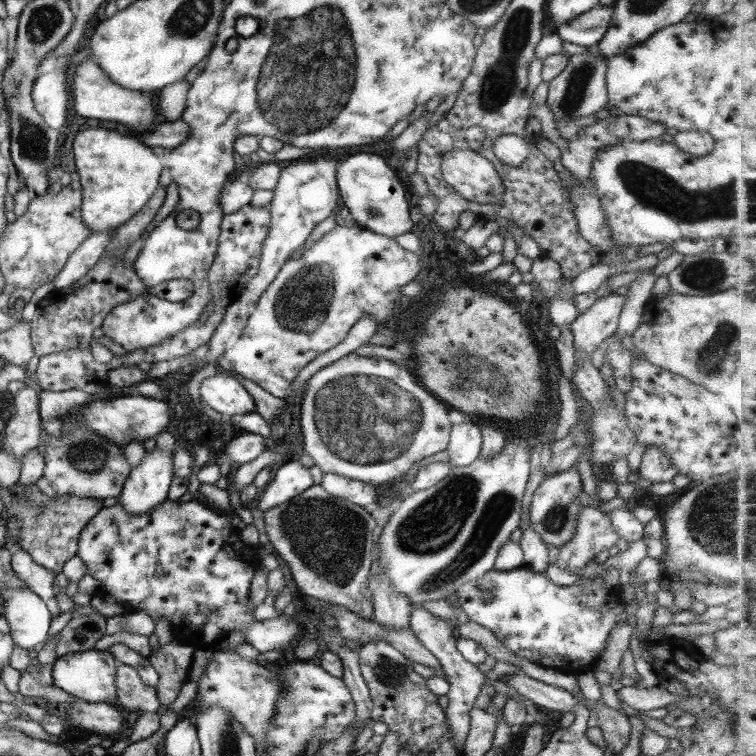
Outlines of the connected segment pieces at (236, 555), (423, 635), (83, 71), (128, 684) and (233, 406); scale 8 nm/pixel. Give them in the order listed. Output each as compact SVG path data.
M165 499L161 501L159 505L154 506L153 510L145 512L145 514L129 514L129 512L123 512L123 507L119 502L115 502L110 507L103 507L90 522L87 522L85 526L79 531L79 536L77 539L77 550L76 555L79 560L86 566L86 573L95 578L98 584L102 586L102 594L110 596L115 600L120 600L124 602L126 608L129 610L138 610L139 612L144 612L149 618L155 623L164 618L167 620L167 624L174 629L176 636L182 641L186 641L196 647L215 647L222 638L225 638L227 634L235 632L235 630L240 630L243 635L243 640L247 644L251 644L255 650L259 653L267 652L267 650L279 649L282 651L285 646L287 646L288 641L291 640L297 633L297 625L291 623L287 620L284 615L280 617L274 617L271 619L260 619L256 620L253 617L253 609L250 609L250 602L248 599L248 592L250 588L250 582L255 571L260 566L258 548L250 546L241 539L239 539L239 531L236 528L235 520L228 520L225 516L213 512L207 505L199 503L195 499L191 499L187 502L170 501Z
M413 609L408 618L408 628L417 637L417 640L439 661L441 672L450 684L445 697L448 700L447 707L443 710L445 722L453 742L453 748L459 753L468 734L473 703L481 690L481 686L487 683L486 675L481 673L476 666L469 664L456 649L456 633L453 624L449 621L431 615L425 609Z
M91 59L81 61L73 71L73 110L83 118L95 118L95 120L109 120L119 122L125 128L133 130L132 134L149 132L155 120L156 104L149 96L143 96L141 91L129 90L110 81L105 74Z
M116 664L115 686L117 707L129 717L161 708L156 688L145 686L133 667Z
M219 374L205 378L199 386L200 399L219 414L233 416L235 420L254 410L251 396L237 380Z

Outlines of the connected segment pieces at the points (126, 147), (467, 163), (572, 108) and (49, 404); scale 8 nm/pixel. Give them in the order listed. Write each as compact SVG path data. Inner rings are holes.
M87 128L73 140L74 170L82 188L81 220L89 232L107 232L125 224L151 198L163 166L151 147L133 135Z
M467 149L452 150L441 158L442 178L461 198L479 204L500 201L502 182L485 157Z
M594 47L582 54L568 55L568 61L563 70L548 82L545 104L552 112L555 122L569 118L577 120L581 116L593 115L597 110L606 108L607 95L604 79L606 61Z
M41 390L38 394L38 413L40 420L59 418L61 415L72 412L97 397L91 396L82 390L62 390L53 392Z

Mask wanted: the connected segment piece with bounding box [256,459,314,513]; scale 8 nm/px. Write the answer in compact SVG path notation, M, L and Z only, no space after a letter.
M286 459L275 470L275 474L267 483L267 486L259 491L260 495L256 497L257 511L264 513L280 502L297 497L303 490L307 490L313 485L308 468L305 468L298 460Z

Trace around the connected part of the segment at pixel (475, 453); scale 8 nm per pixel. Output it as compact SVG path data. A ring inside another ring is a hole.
M469 421L451 424L446 446L450 466L467 466L480 456L480 427Z

